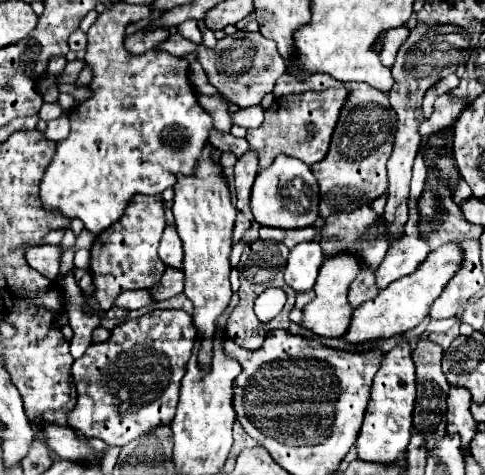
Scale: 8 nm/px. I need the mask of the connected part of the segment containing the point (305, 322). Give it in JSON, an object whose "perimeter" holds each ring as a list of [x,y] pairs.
{"perimeter":[[[339,254],[333,258],[327,258],[319,270],[317,282],[315,282],[315,298],[303,308],[303,318],[299,322],[301,328],[313,332],[319,338],[339,338],[345,334],[351,322],[351,304],[347,304],[347,288],[351,280],[359,274],[361,264],[351,254]]]}

